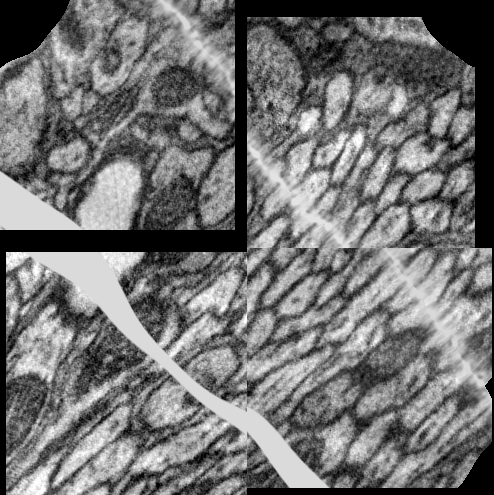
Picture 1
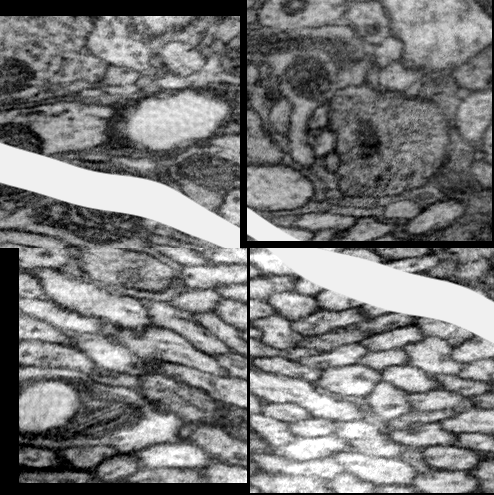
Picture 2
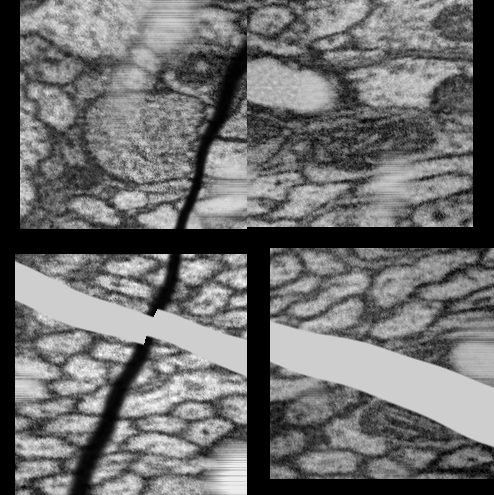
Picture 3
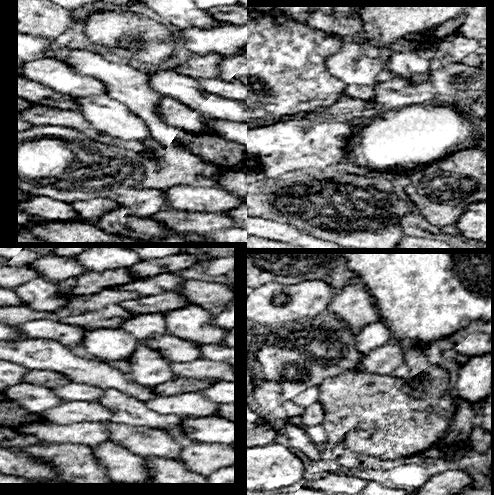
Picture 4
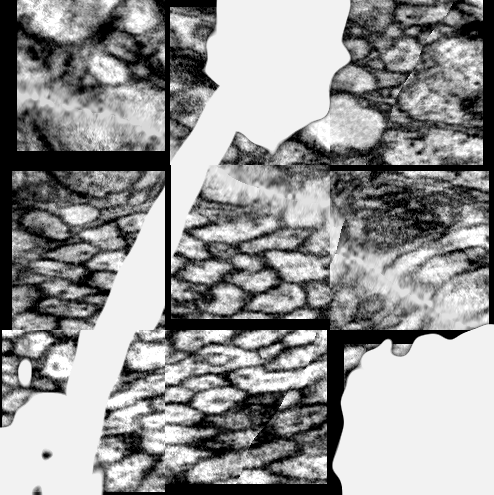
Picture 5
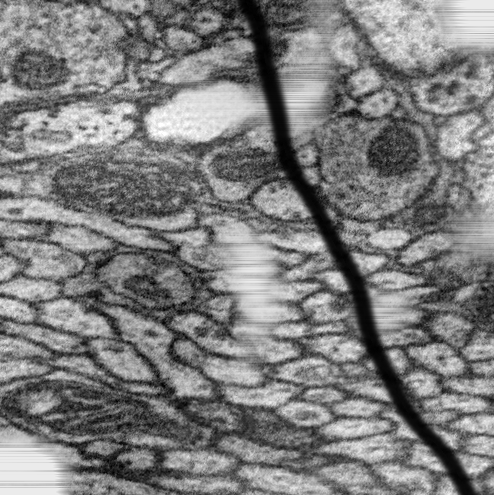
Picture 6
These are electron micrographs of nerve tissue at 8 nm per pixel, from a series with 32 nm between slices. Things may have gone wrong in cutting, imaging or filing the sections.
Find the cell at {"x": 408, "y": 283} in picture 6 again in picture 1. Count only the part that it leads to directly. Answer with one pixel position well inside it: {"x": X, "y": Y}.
{"x": 330, "y": 152}

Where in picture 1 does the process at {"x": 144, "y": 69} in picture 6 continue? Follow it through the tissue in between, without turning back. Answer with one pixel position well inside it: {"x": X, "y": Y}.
{"x": 30, "y": 275}

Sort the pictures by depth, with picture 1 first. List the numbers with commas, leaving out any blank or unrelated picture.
1, 2, 3, 4, 5, 6

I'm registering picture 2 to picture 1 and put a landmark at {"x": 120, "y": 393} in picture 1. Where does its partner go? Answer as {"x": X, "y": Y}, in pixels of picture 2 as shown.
{"x": 60, "y": 244}

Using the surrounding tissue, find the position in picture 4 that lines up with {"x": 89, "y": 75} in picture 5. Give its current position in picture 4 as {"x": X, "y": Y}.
{"x": 402, "y": 365}

